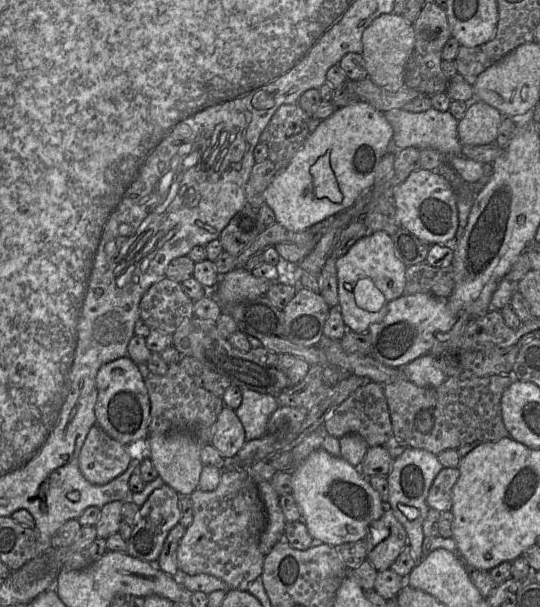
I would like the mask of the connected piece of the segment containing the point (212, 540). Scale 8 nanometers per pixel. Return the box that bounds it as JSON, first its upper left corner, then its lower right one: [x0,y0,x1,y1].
[177,469,267,591]

